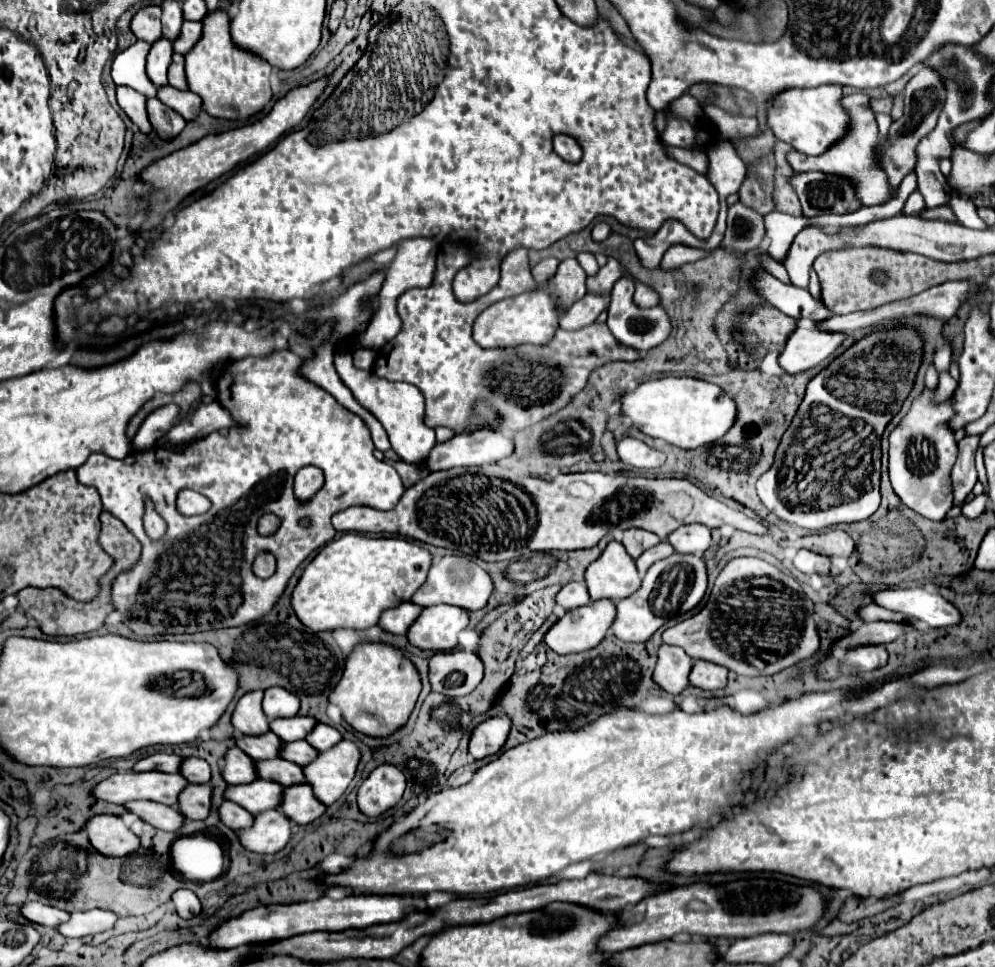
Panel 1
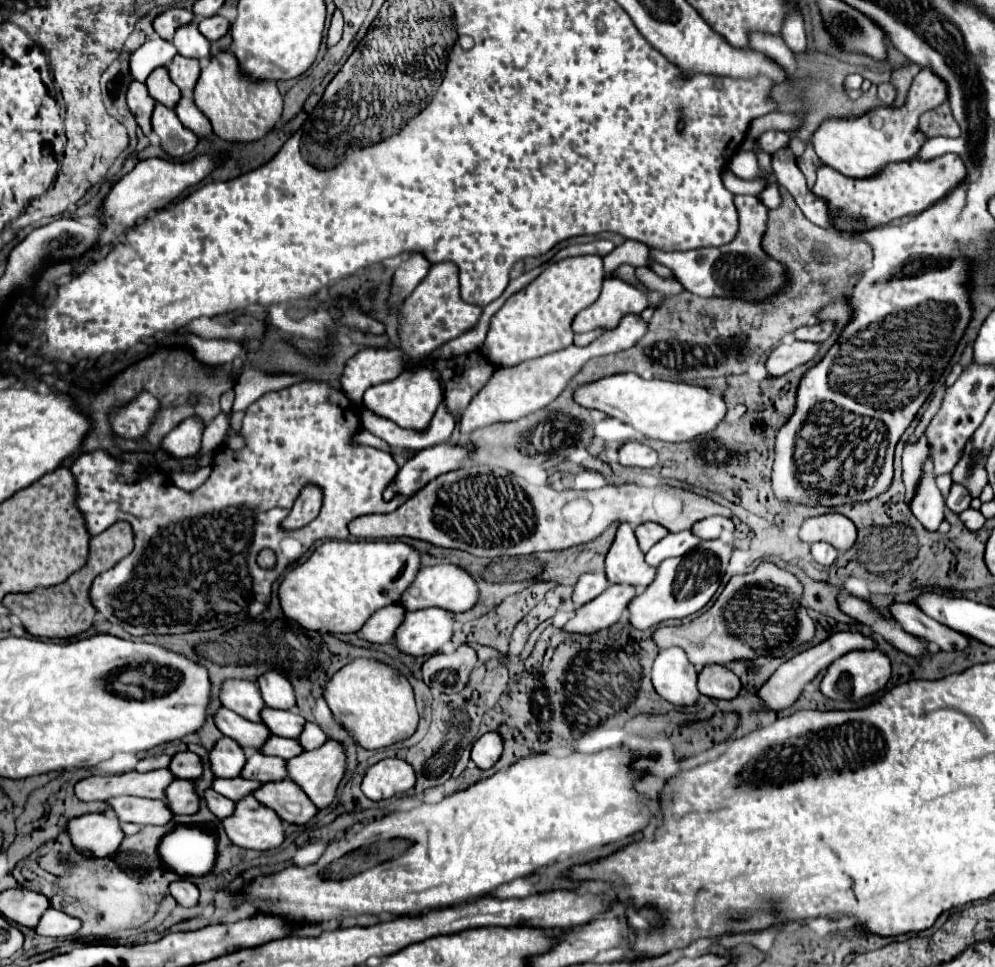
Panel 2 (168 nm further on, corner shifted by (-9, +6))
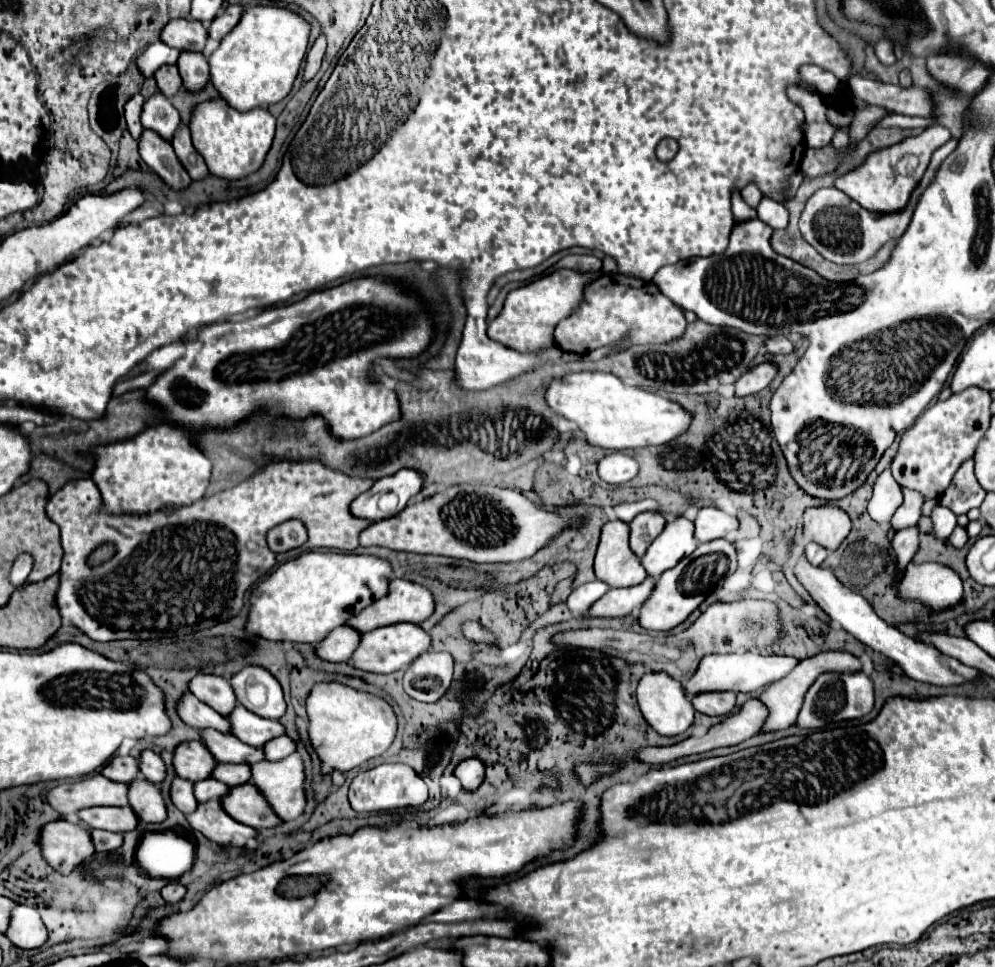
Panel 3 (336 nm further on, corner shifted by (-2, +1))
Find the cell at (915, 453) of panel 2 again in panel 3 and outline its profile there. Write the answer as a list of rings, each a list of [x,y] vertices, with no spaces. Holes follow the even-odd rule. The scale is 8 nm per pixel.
[[[904,490],[904,502],[902,506],[896,510],[896,514],[892,516],[890,520],[890,526],[892,526],[892,532],[898,532],[902,528],[910,528],[910,526],[916,526],[918,518],[920,518],[920,508],[922,508],[924,500],[918,492],[914,490]]]

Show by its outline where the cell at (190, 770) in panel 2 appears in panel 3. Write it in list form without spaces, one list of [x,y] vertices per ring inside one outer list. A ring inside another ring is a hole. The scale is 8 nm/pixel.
[[[142,750],[138,762],[140,762],[140,772],[146,780],[150,780],[152,784],[158,784],[164,780],[166,766],[158,754],[154,754],[152,750]]]

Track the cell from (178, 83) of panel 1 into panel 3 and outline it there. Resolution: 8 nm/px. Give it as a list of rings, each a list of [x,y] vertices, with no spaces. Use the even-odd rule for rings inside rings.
[[[162,66],[162,68],[158,68],[154,78],[156,78],[156,84],[158,84],[160,92],[164,96],[168,96],[168,98],[172,98],[182,88],[182,78],[180,78],[176,66]]]

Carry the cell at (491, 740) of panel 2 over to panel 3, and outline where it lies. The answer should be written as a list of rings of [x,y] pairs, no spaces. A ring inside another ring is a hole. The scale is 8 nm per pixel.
[[[476,758],[464,760],[454,768],[454,776],[460,780],[464,790],[468,790],[468,792],[478,790],[478,786],[484,780],[484,764],[480,760],[476,760]]]

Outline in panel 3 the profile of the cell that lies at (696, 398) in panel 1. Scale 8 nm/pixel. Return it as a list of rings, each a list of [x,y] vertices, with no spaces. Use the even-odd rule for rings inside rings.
[[[574,372],[550,380],[546,386],[546,404],[558,416],[574,422],[584,434],[586,444],[608,450],[670,450],[666,444],[680,436],[692,420],[690,412],[680,408],[676,402],[642,388],[624,386],[622,380],[606,372]]]

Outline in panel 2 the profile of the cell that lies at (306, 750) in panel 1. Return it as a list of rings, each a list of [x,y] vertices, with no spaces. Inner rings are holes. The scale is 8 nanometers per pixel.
[[[271,737],[263,751],[265,755],[277,755],[277,757],[283,757],[283,759],[293,759],[297,755],[301,755],[305,749],[301,747],[301,743],[297,739],[285,739],[285,737]]]

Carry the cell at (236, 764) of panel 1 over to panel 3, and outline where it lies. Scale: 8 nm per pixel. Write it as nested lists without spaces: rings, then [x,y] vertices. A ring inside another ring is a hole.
[[[182,742],[174,748],[172,764],[174,764],[174,772],[180,778],[198,782],[210,778],[216,760],[214,756],[210,756],[210,752],[202,742]]]

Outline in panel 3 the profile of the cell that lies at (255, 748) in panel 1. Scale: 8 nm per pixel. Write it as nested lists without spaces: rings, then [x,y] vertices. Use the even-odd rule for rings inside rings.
[[[190,692],[182,694],[182,698],[176,706],[176,712],[182,718],[182,722],[192,726],[192,728],[214,728],[214,730],[224,732],[224,734],[230,732],[228,720],[224,716],[220,716],[216,710],[212,710],[210,706],[206,706],[204,702],[200,702]]]

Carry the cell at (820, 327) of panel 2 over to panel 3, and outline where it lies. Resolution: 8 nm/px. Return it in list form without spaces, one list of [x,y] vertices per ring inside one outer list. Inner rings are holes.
[[[784,336],[768,338],[764,346],[766,346],[768,354],[790,354],[790,352],[792,352],[792,344],[790,344],[790,340],[784,338]]]

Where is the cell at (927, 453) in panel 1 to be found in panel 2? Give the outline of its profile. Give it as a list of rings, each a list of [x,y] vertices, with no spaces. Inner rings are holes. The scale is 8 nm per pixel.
[[[929,447],[929,457],[925,459],[925,475],[921,475],[921,483],[917,483],[917,495],[913,497],[911,511],[923,523],[925,529],[937,531],[945,517],[945,497],[939,491],[933,475],[933,457]]]

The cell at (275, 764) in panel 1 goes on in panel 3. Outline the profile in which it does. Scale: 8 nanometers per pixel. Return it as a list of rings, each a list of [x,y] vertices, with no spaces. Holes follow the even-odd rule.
[[[216,764],[210,776],[224,782],[226,786],[238,786],[250,780],[250,768],[248,764]]]

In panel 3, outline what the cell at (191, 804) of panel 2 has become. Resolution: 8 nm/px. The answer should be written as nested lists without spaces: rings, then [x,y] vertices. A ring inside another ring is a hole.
[[[134,778],[128,782],[128,796],[130,796],[130,808],[136,812],[140,822],[166,820],[164,798],[156,784]]]

